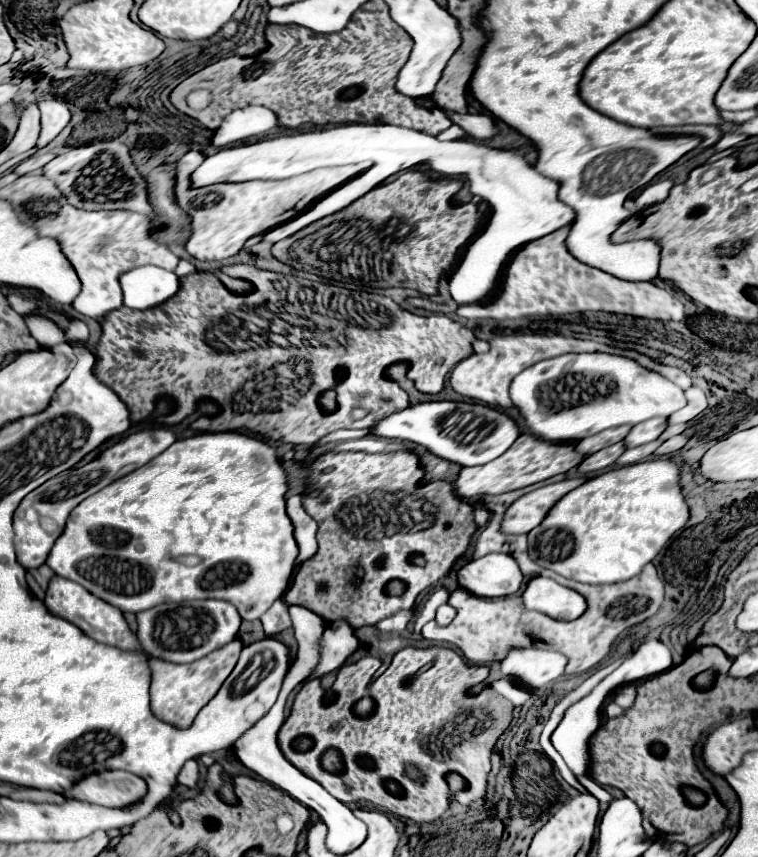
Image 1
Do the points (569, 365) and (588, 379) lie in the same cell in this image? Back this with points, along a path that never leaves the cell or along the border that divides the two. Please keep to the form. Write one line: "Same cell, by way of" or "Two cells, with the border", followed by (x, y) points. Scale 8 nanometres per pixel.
Same cell, by way of (580, 367), (589, 378)

